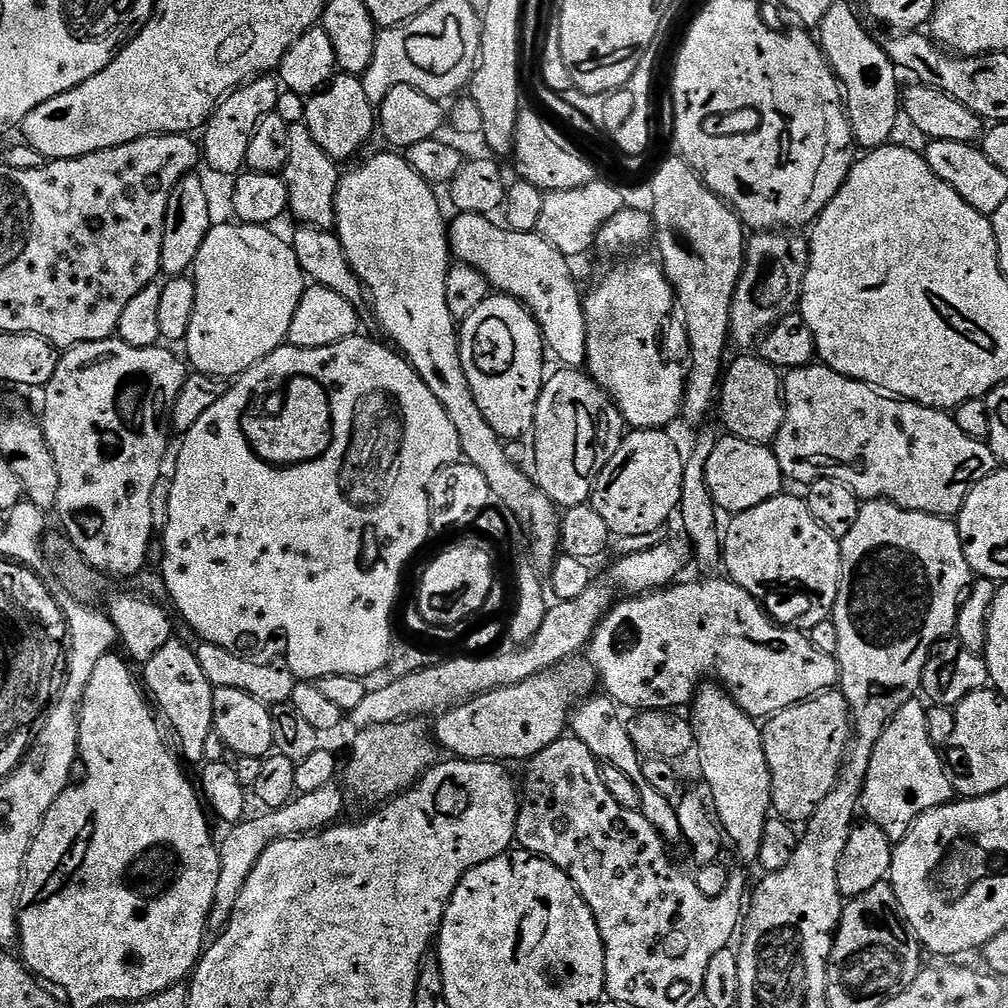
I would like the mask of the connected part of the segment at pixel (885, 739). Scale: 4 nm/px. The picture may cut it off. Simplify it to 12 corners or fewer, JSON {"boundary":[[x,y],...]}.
{"boundary":[[913,698],[882,730],[860,808],[898,842],[954,799]]}

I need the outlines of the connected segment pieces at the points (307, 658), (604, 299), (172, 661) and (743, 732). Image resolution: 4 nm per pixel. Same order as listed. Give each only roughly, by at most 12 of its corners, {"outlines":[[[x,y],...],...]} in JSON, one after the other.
{"outlines":[[[281,346],[183,433],[164,584],[297,681],[387,669],[458,430]],[[624,258],[583,297],[586,368],[629,429],[667,429],[686,372],[660,331],[676,293]],[[173,638],[143,665],[147,691],[205,763],[212,684],[191,647]],[[697,689],[694,757],[729,845],[759,861],[772,812],[763,729]]]}

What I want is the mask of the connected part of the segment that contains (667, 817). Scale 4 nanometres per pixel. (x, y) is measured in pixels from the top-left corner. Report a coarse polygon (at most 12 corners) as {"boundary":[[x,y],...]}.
{"boundary":[[593,695],[571,713],[571,735],[638,786],[640,811],[679,841],[676,804],[646,782],[615,700]]}

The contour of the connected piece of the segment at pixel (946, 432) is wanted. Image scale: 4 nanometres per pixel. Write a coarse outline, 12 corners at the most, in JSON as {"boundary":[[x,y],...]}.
{"boundary":[[823,362],[783,377],[801,486],[956,518],[997,471],[947,411]]}

